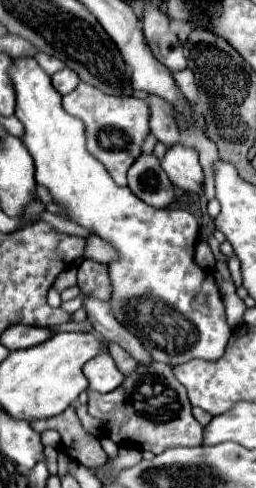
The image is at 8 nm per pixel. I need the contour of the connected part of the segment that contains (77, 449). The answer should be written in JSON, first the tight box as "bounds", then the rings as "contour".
{"bounds":[31,407,107,469],"contour":[[[67,407],[61,415],[55,415],[49,419],[31,421],[31,427],[39,433],[45,429],[59,431],[65,453],[89,469],[103,465],[107,461],[107,455],[99,439],[81,427],[81,421],[75,415],[75,407]]]}

